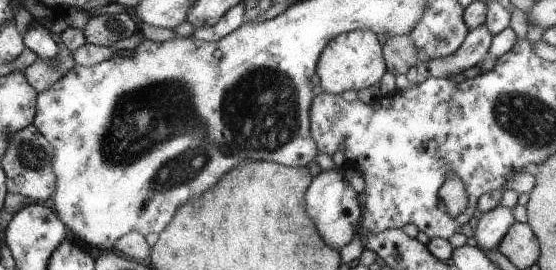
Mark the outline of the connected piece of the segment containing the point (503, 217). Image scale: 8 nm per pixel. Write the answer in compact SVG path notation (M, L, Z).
M498 205L492 211L483 213L473 230L477 246L488 252L498 250L500 241L509 232L514 222L510 207Z

